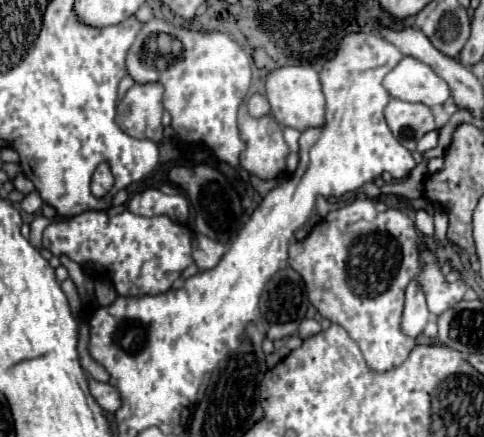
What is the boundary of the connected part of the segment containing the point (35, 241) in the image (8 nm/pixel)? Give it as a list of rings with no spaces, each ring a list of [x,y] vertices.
[[[36,215],[36,219],[30,223],[30,243],[34,247],[40,247],[42,243],[42,231],[44,227],[50,223],[50,220],[46,219],[44,215]]]

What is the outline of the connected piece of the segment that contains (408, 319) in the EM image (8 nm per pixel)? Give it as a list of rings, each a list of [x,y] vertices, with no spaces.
[[[412,281],[406,287],[406,303],[404,303],[404,313],[402,313],[402,333],[416,339],[422,329],[426,327],[430,319],[430,311],[426,307],[426,297],[420,291],[418,283]]]

